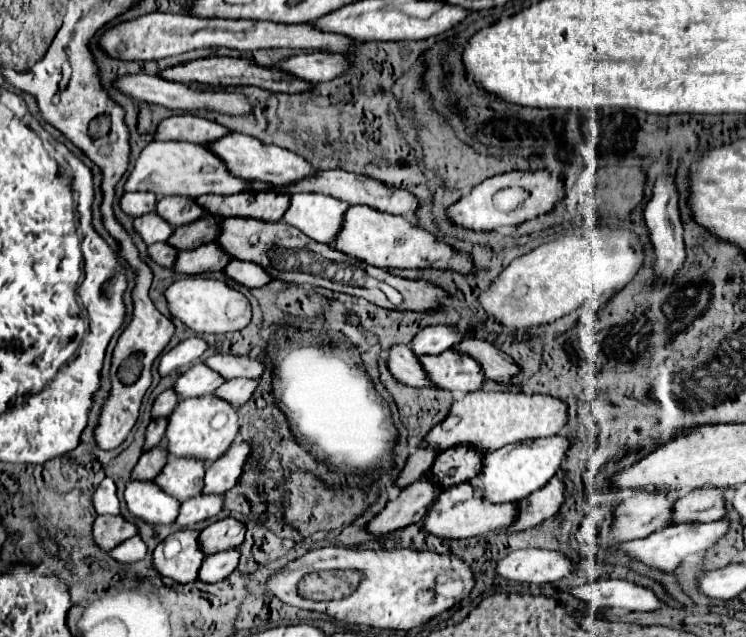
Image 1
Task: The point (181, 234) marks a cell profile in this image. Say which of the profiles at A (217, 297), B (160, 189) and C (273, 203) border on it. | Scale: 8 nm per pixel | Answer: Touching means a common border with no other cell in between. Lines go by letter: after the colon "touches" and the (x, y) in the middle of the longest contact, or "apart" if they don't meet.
A: apart
B: apart
C: touches (214, 214)

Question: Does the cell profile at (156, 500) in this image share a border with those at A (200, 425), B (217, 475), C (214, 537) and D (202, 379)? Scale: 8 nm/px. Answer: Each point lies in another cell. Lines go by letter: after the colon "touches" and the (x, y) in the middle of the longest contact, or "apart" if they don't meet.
A: apart
B: apart
C: apart
D: apart

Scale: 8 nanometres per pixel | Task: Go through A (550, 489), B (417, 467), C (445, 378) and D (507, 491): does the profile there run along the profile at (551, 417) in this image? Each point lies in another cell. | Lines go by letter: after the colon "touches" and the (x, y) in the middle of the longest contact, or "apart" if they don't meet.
A: apart
B: touches (432, 446)
C: touches (475, 391)
D: touches (515, 441)

